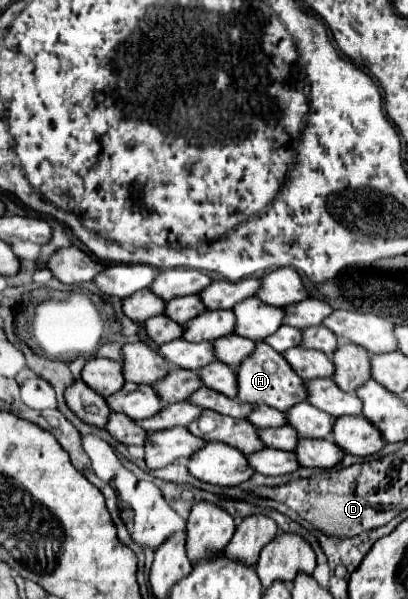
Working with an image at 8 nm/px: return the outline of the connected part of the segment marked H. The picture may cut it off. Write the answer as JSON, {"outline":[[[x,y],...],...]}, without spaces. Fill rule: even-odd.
{"outline":[[[257,342],[255,350],[237,368],[237,398],[241,402],[267,404],[279,412],[287,412],[295,406],[295,402],[303,400],[303,380],[297,378],[279,352],[271,350],[271,346],[263,346],[263,342]]]}

